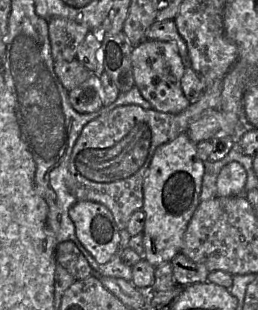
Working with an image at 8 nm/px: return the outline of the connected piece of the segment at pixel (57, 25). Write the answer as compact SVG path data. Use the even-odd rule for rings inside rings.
M55 17L48 21L49 40L54 61L72 61L89 31L85 26Z

